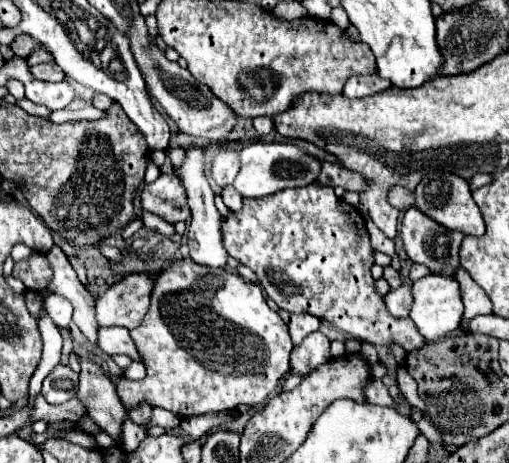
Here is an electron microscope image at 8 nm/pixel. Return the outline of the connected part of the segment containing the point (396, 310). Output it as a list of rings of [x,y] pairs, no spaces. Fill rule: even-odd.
[[[410,284],[400,286],[400,288],[396,288],[396,290],[390,290],[390,292],[384,296],[384,302],[386,302],[388,312],[390,312],[394,318],[406,318],[408,312],[410,312],[410,306],[412,306]]]

